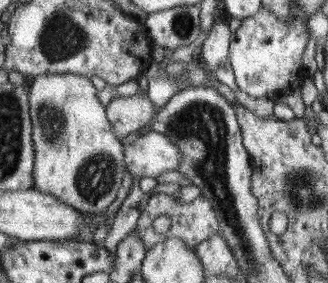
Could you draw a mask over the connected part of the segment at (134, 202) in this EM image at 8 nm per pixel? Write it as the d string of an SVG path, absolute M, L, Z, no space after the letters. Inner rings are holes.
M140 178L133 179L133 187L130 188L130 194L122 203L118 215L114 219L111 230L108 231L107 237L103 241L103 246L106 251L116 255L117 245L120 241L136 229L138 219L142 209L150 200L150 193L144 193L139 187Z

